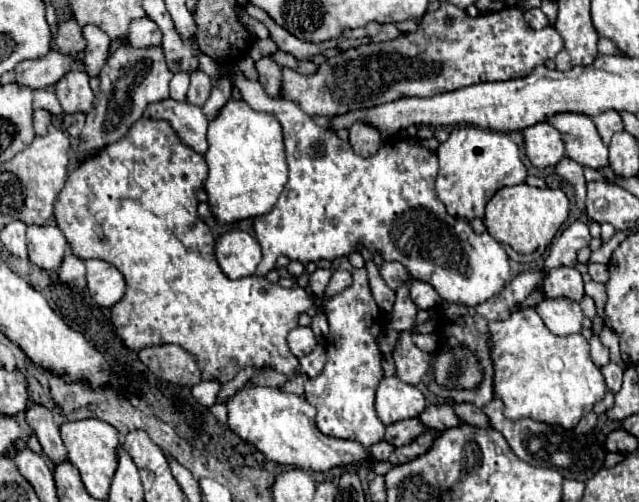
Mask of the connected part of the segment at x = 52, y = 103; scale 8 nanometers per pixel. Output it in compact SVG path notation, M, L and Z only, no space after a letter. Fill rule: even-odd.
M51 88L37 90L37 92L35 92L35 98L33 98L33 108L35 108L35 110L43 108L43 110L47 110L47 112L55 114L55 116L63 114L61 104L59 104L59 100L57 100L57 96L55 96L55 92L53 92Z

